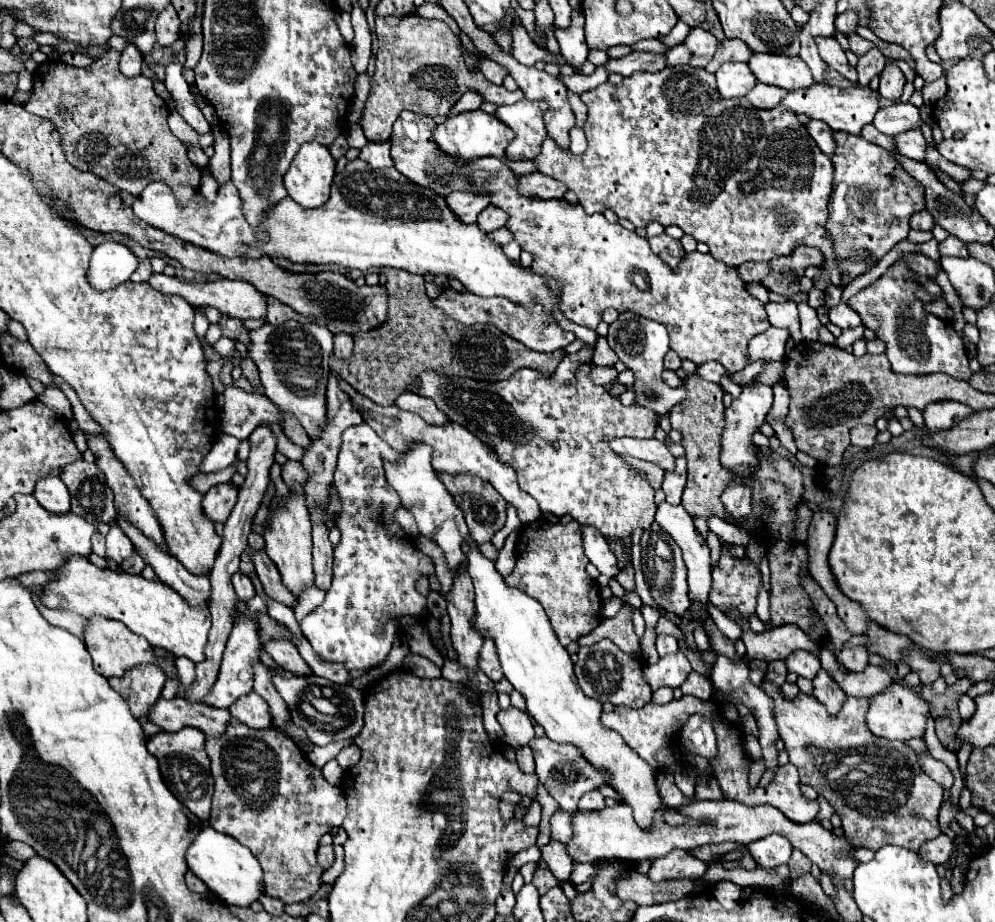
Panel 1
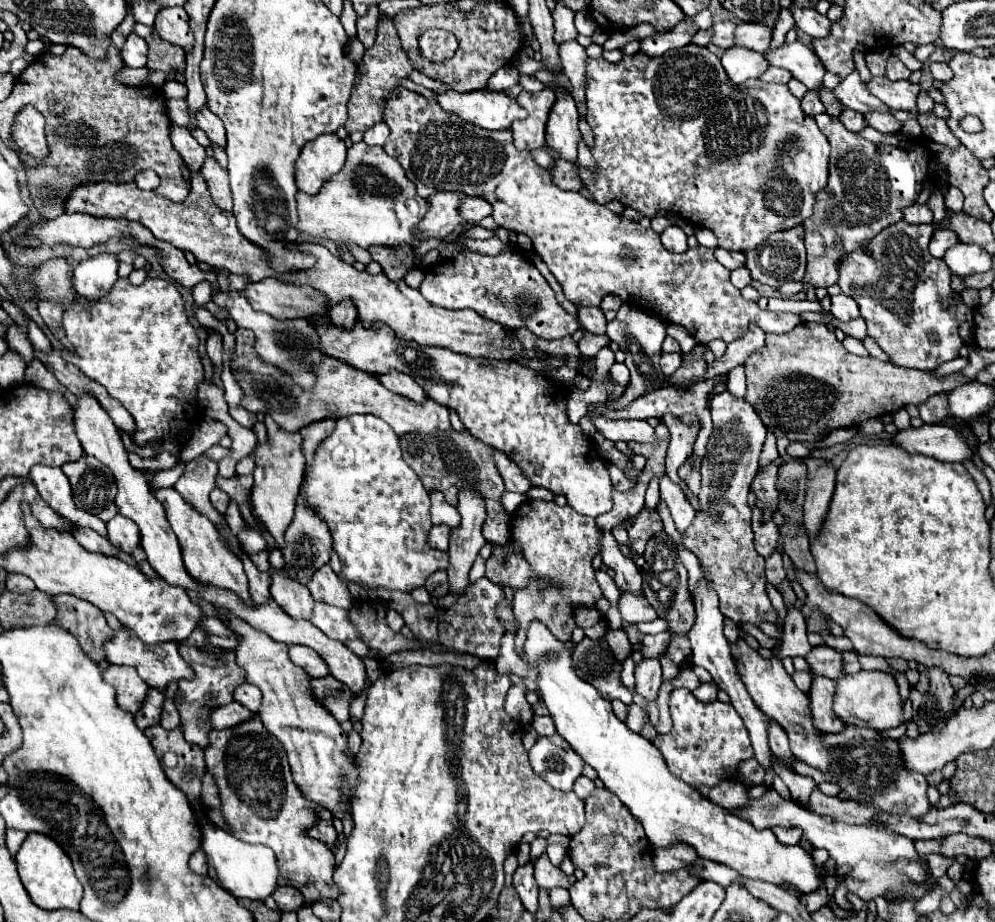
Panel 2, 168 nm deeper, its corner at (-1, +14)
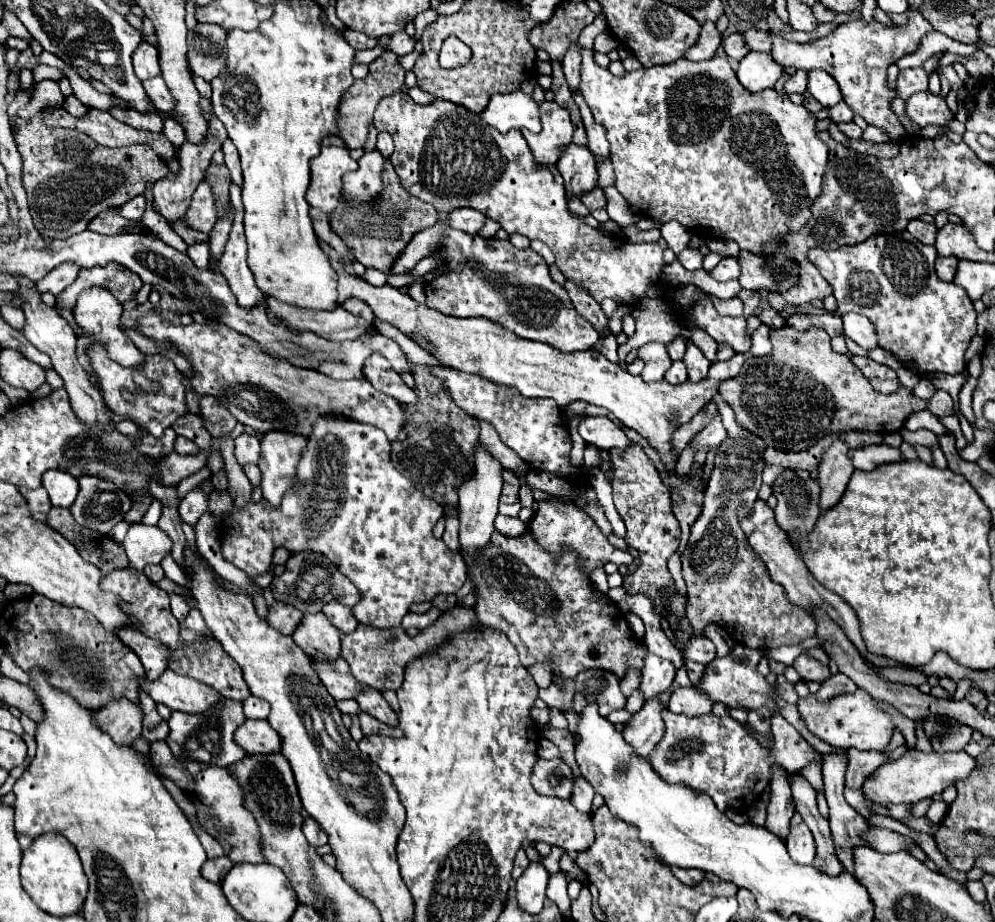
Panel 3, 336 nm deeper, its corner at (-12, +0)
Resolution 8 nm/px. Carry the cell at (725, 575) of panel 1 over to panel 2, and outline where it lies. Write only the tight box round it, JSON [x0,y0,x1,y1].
[682,391,782,627]

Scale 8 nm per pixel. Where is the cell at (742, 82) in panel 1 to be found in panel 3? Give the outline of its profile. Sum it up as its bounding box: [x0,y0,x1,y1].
[737,51,783,93]

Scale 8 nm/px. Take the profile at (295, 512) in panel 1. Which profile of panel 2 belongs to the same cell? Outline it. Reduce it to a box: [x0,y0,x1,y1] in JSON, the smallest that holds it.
[250,417,306,547]

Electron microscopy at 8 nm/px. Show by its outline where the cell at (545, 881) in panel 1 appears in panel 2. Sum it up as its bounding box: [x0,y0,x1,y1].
[534,853,576,889]

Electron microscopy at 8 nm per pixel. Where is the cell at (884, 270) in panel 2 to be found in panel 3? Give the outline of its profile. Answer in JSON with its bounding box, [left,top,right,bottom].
[809,231,977,375]

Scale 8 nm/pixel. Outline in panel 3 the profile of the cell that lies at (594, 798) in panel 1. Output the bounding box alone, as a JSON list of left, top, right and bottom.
[571,779,595,811]

